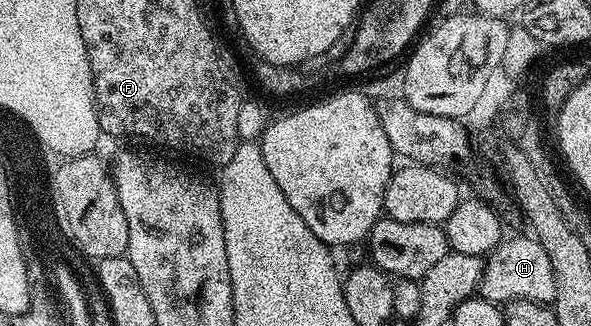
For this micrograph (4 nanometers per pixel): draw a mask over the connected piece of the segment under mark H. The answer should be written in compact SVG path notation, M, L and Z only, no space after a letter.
M535 237L512 238L501 241L500 245L487 255L484 263L484 275L478 289L479 297L487 302L503 304L513 302L516 298L534 300L545 304L555 303L556 285L554 284L554 268L550 268L550 256L546 256L546 248L537 242Z

